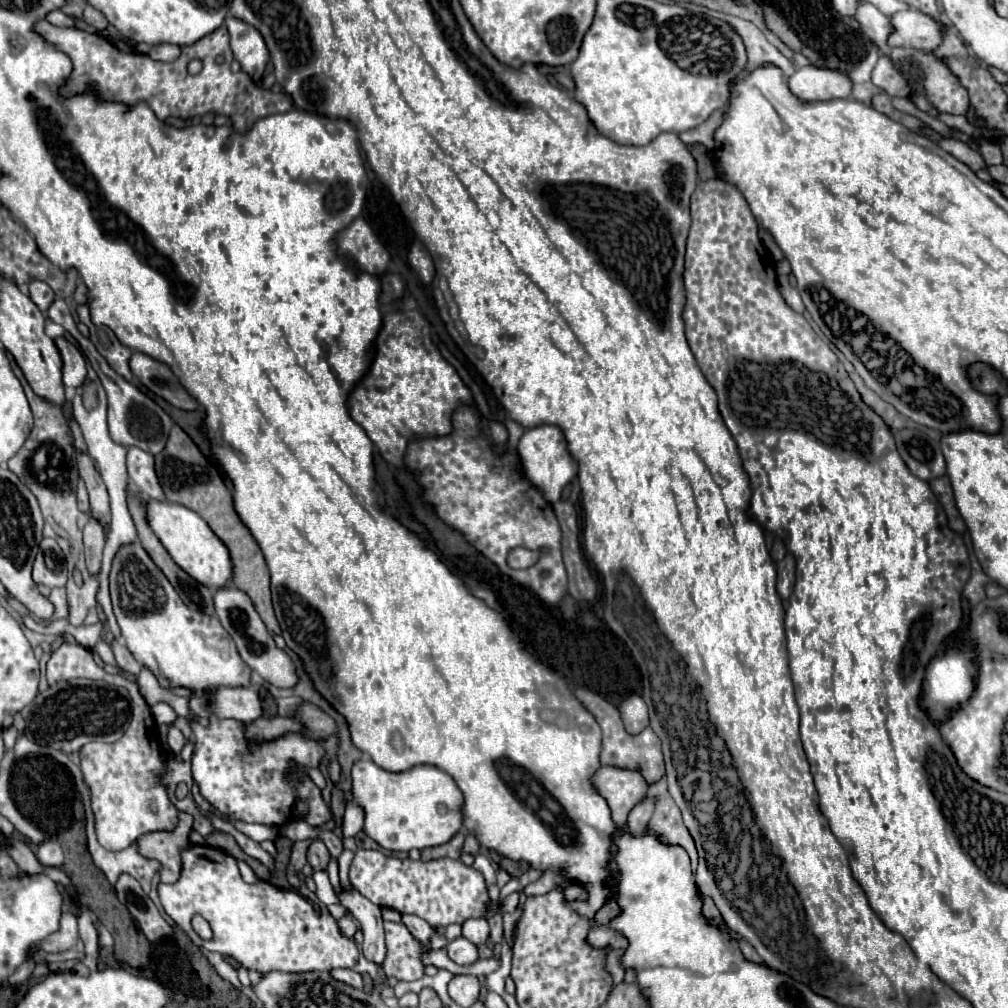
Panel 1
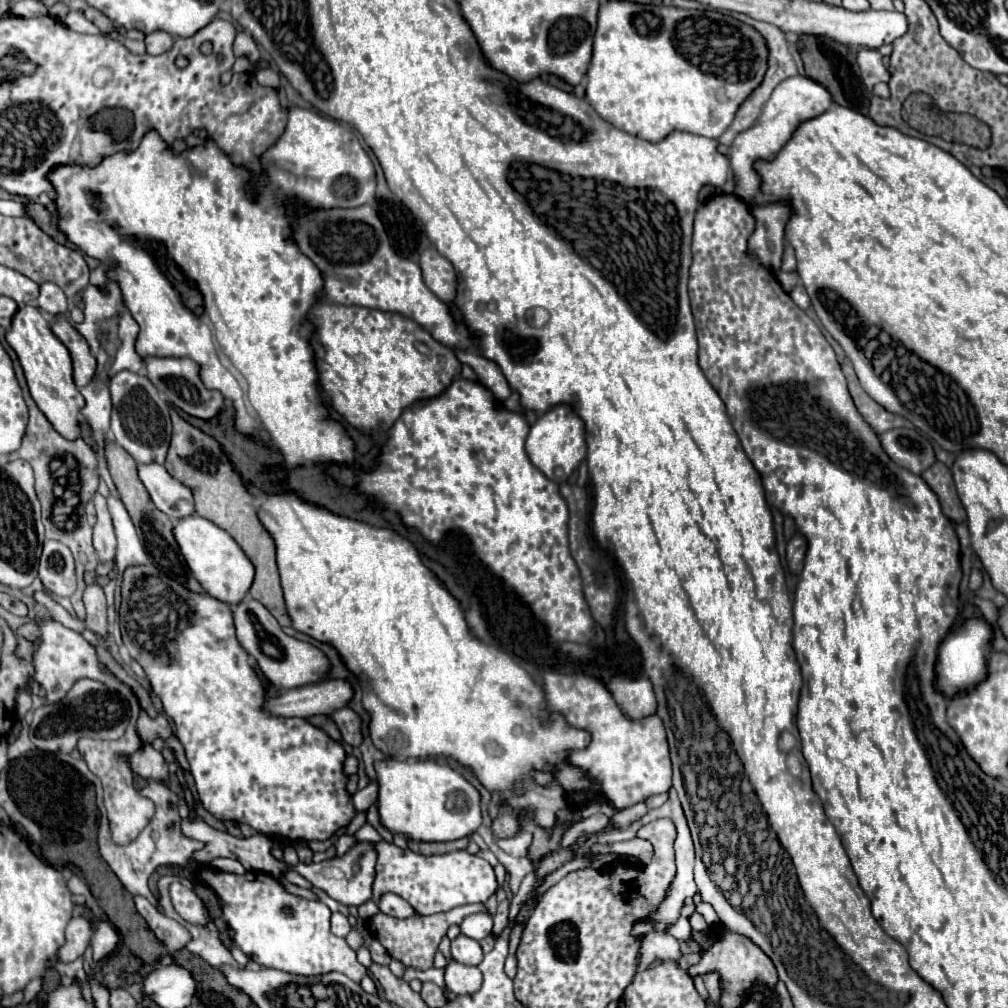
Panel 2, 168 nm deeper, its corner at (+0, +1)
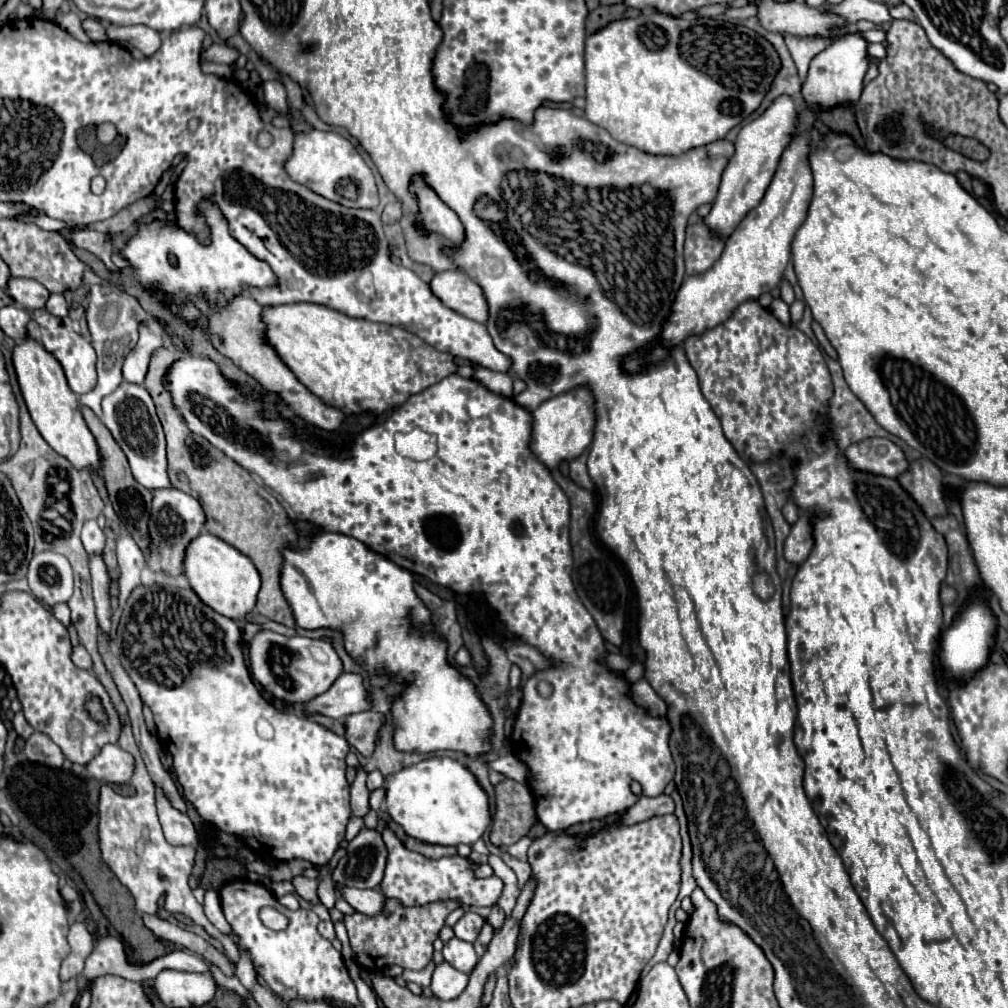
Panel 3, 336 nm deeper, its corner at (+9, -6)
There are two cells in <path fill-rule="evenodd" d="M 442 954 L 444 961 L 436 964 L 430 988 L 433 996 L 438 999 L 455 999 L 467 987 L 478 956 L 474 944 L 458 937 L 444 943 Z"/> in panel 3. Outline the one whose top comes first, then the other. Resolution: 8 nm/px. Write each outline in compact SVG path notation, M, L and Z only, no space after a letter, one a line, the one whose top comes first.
M453 937L444 943L442 950L443 958L449 965L455 967L462 973L470 976L471 971L478 962L478 956L474 949L474 944L463 941L458 937Z
M447 961L436 964L432 974L431 991L438 999L450 1000L459 997L468 985L470 976L455 969Z

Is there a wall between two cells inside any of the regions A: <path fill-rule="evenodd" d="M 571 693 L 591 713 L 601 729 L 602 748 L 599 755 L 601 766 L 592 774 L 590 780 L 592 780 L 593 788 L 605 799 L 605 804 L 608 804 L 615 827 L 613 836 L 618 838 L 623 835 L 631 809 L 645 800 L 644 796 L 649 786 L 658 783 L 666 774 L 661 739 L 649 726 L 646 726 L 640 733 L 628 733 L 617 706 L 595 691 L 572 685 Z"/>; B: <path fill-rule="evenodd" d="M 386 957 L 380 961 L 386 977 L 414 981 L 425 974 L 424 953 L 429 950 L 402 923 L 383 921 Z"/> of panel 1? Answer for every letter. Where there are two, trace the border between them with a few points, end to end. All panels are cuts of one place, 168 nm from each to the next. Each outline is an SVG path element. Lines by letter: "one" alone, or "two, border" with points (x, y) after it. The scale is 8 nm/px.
A: two, border (601, 766), (610, 765), (637, 770), (648, 786)
B: one

